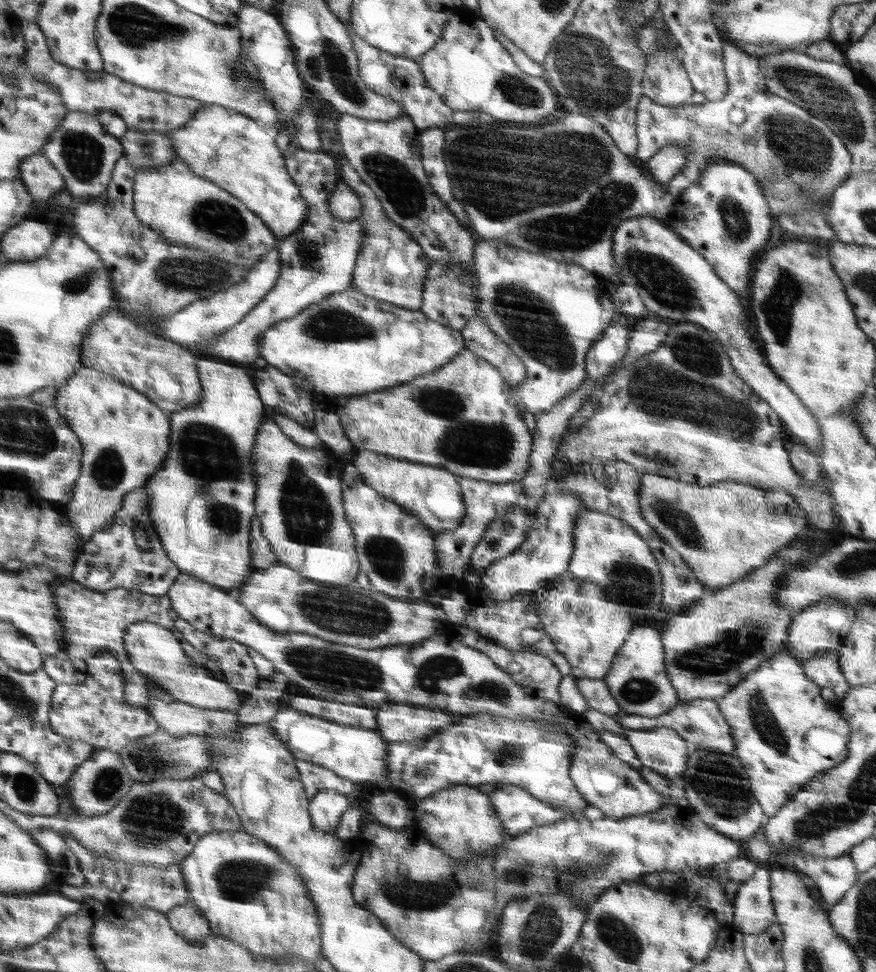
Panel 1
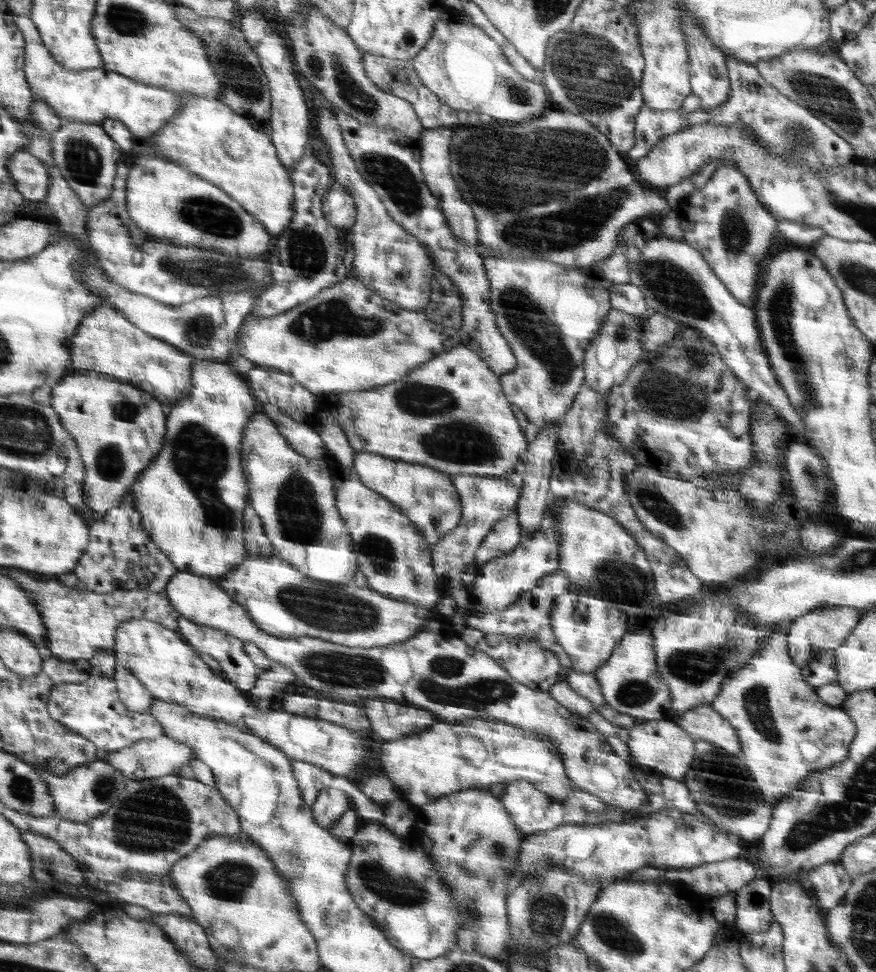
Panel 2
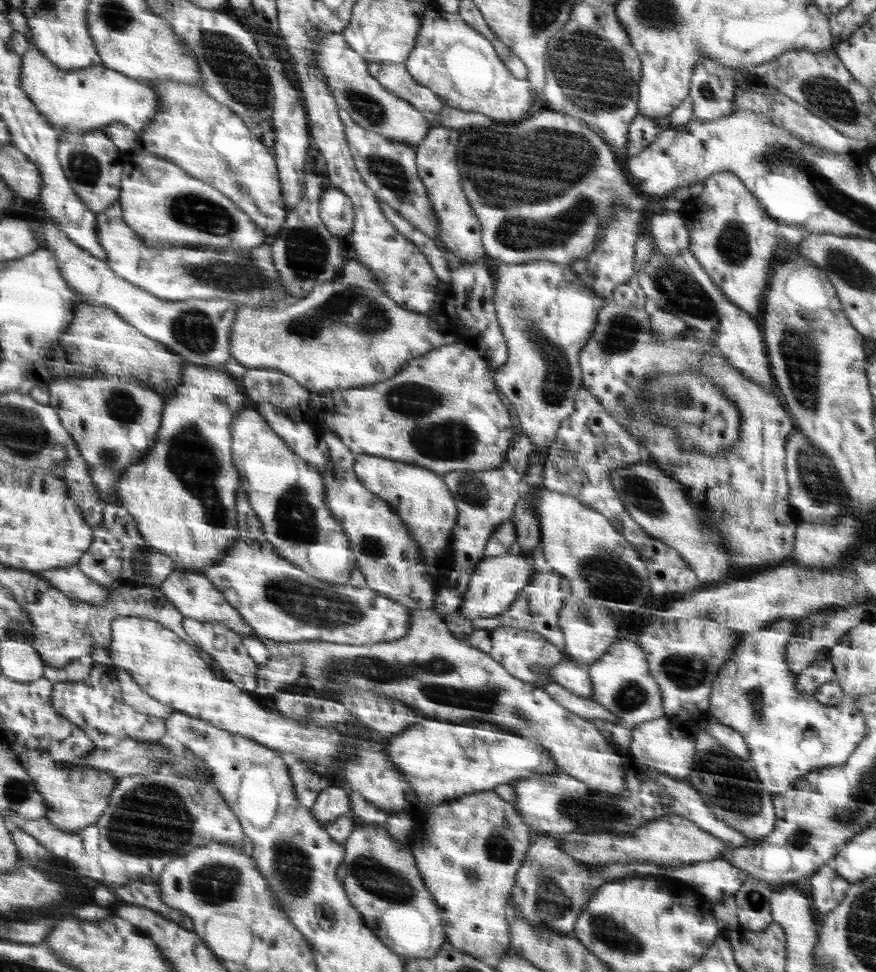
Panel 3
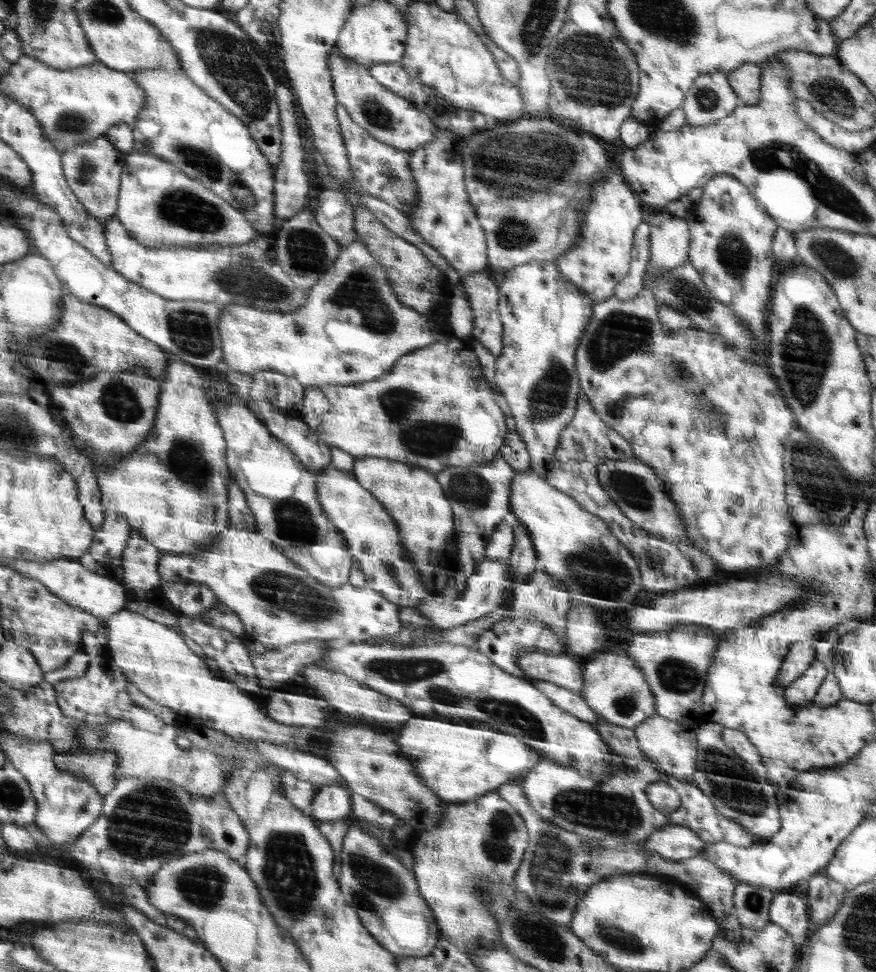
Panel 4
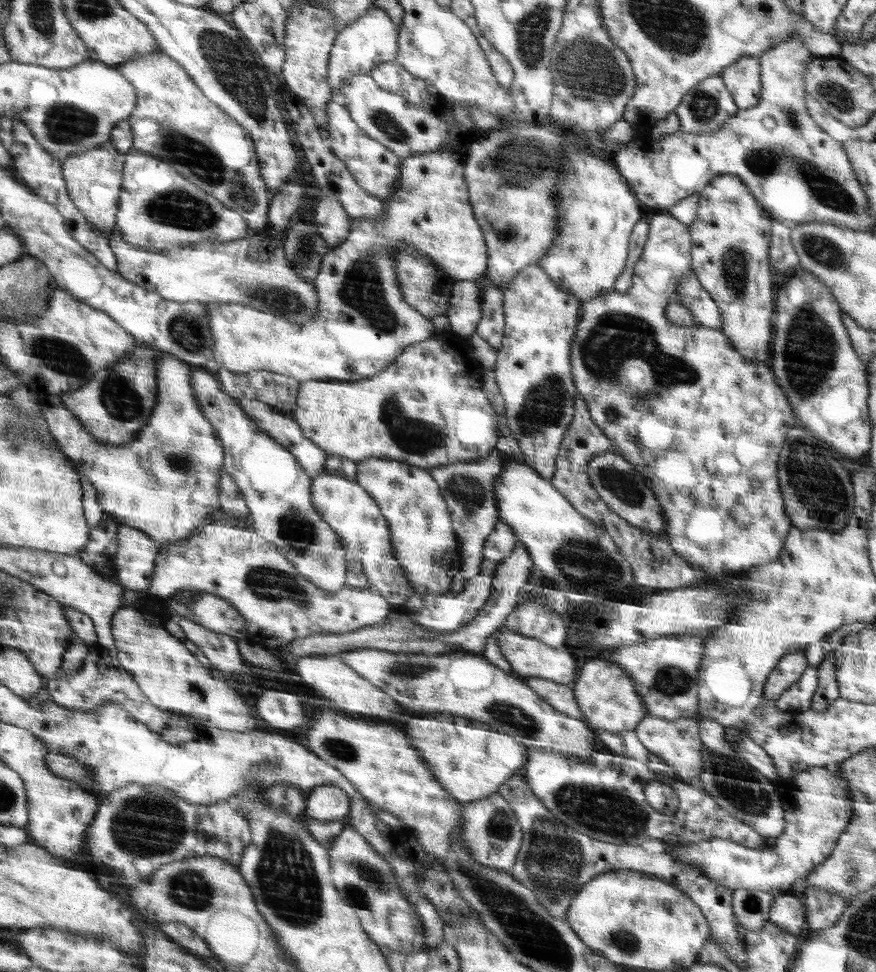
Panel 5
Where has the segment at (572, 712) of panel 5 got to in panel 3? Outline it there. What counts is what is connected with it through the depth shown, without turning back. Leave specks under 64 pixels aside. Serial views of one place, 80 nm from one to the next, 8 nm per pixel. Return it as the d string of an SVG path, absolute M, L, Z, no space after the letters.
M547 682L542 687L549 695L557 699L563 707L588 721L598 718L610 722L619 722L606 707L594 702L591 698L578 696L570 690L566 690L566 687L561 684Z

